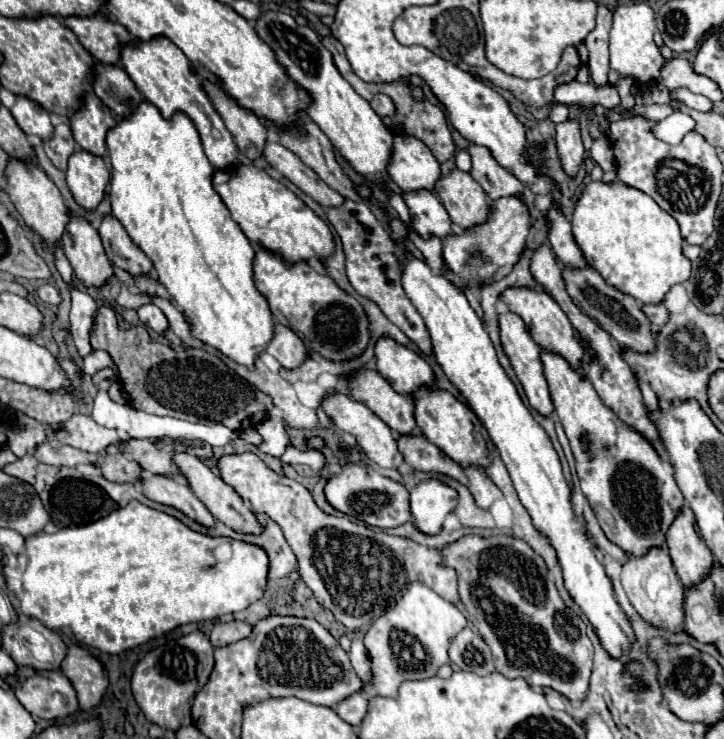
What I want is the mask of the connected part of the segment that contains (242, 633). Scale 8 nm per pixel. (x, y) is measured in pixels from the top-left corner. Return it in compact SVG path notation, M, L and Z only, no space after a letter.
M231 620L231 622L225 622L225 624L213 626L209 640L211 640L211 644L213 644L215 648L223 648L223 646L233 644L233 642L237 642L237 640L243 640L245 636L249 636L251 630L253 630L251 624Z

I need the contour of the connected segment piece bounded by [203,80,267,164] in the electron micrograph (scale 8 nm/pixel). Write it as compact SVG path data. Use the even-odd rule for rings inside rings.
M203 80L203 88L209 94L213 106L221 114L227 130L233 134L239 150L245 150L245 156L251 162L263 162L263 148L267 144L267 128L261 118L239 108L233 100L229 100L217 84Z

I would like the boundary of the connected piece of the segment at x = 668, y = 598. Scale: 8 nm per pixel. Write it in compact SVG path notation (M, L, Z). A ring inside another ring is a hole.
M665 546L651 548L645 556L629 560L621 572L621 584L623 584L623 590L631 606L637 610L637 614L647 624L669 630L669 632L683 632L685 628L683 626L685 624L685 608L683 608L685 588L677 578L677 572L669 558L669 550Z

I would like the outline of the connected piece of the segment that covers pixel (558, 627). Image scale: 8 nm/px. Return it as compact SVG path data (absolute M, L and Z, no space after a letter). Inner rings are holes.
M463 536L457 542L449 544L441 552L441 556L443 564L457 570L461 602L467 608L473 626L481 632L483 640L491 648L497 672L505 678L525 678L531 688L553 688L559 694L567 696L573 704L585 700L593 666L593 646L585 634L587 626L583 624L583 620L577 616L577 612L563 604L543 558L537 556L537 552L529 548L529 544L513 536Z

